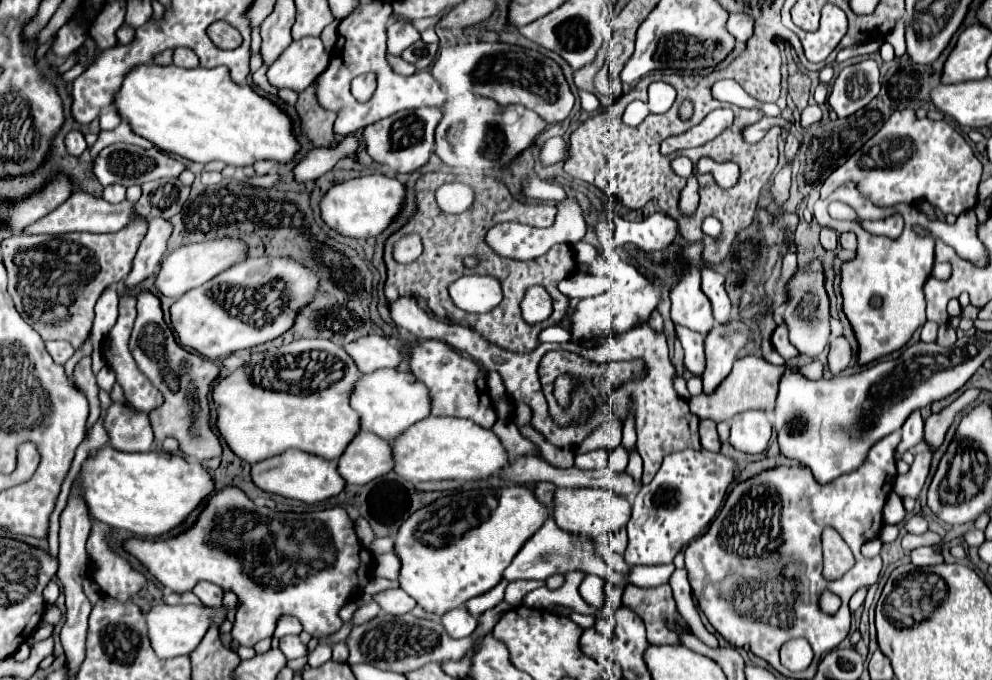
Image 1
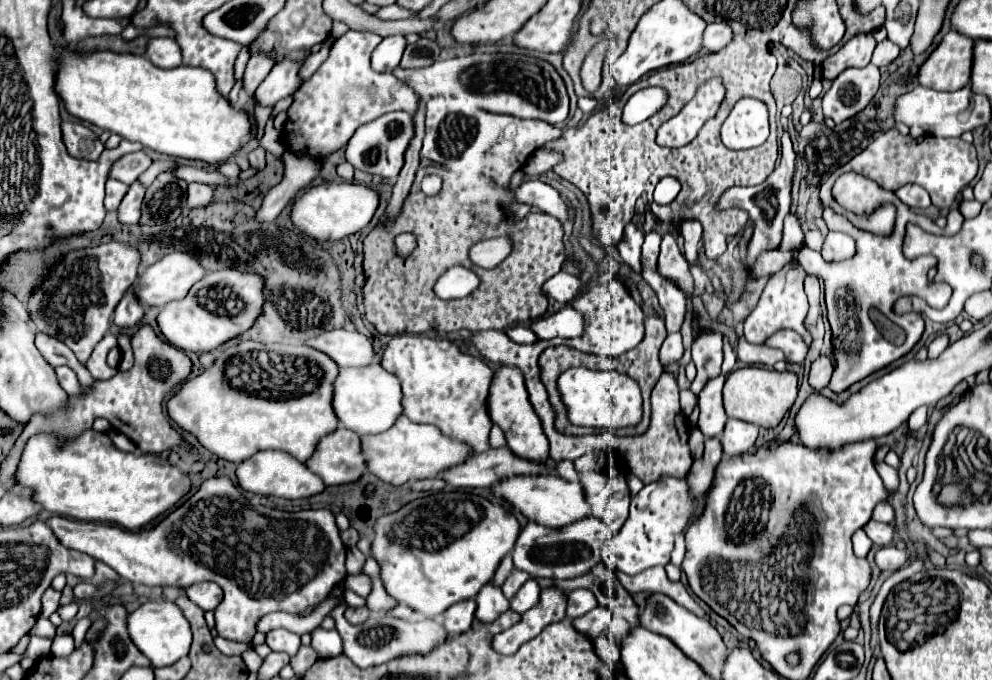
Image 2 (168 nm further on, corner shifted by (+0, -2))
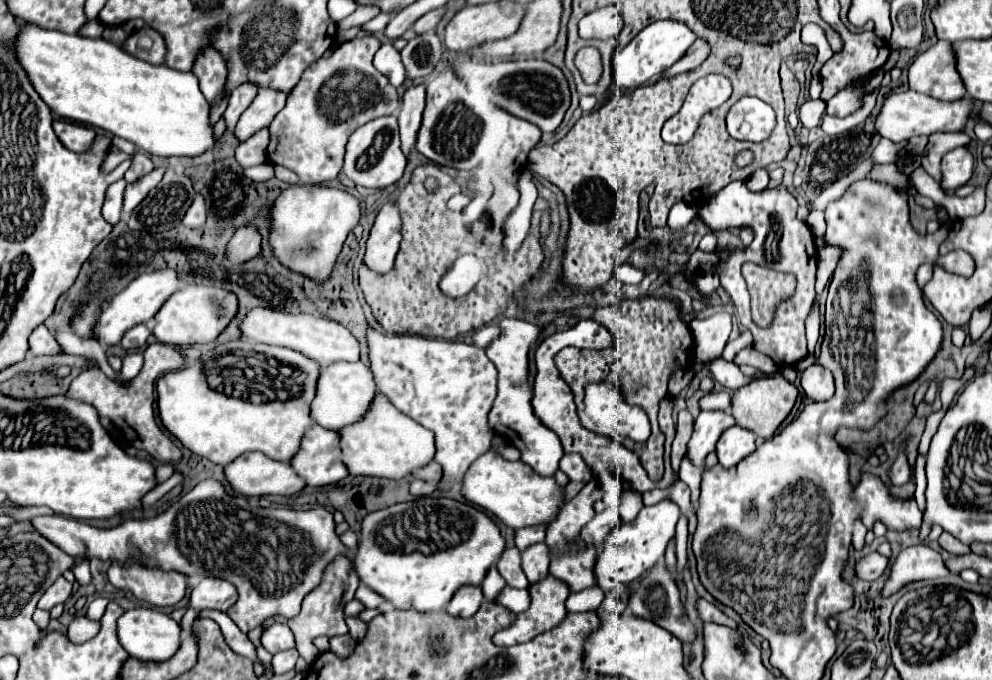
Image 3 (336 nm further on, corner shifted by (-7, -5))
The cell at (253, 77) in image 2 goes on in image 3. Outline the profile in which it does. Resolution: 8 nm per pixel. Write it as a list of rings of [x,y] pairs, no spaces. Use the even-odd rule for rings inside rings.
[[[241,83],[239,87],[235,87],[231,91],[231,99],[229,99],[229,107],[225,111],[225,121],[227,121],[227,129],[233,129],[241,117],[241,113],[253,103],[255,95],[257,95],[259,87],[255,83]]]

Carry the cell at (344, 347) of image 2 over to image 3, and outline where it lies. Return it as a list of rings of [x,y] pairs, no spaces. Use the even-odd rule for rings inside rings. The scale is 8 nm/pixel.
[[[253,309],[247,319],[241,325],[243,337],[249,341],[259,341],[267,345],[279,345],[295,349],[313,361],[317,361],[321,367],[333,365],[337,361],[359,361],[359,341],[353,337],[349,329],[345,329],[337,321],[329,321],[325,317],[315,315],[291,315],[275,309]]]

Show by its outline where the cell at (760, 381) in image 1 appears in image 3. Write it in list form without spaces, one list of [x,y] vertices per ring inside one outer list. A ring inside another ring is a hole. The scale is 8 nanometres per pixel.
[[[767,375],[761,379],[753,379],[735,391],[731,399],[731,415],[737,419],[737,425],[753,431],[759,437],[773,437],[777,427],[785,421],[789,411],[795,405],[799,389],[789,383],[783,375]]]

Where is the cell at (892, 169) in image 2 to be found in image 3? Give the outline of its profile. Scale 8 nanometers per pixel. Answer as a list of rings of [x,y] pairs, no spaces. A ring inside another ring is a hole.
[[[967,147],[951,149],[941,159],[941,189],[955,191],[973,177],[975,159]]]

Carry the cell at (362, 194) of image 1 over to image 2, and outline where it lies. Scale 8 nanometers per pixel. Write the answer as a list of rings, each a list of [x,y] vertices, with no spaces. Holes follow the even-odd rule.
[[[324,182],[306,188],[304,194],[296,196],[290,210],[292,224],[314,240],[338,240],[354,232],[360,232],[374,216],[378,208],[378,194],[362,184],[350,182]]]

